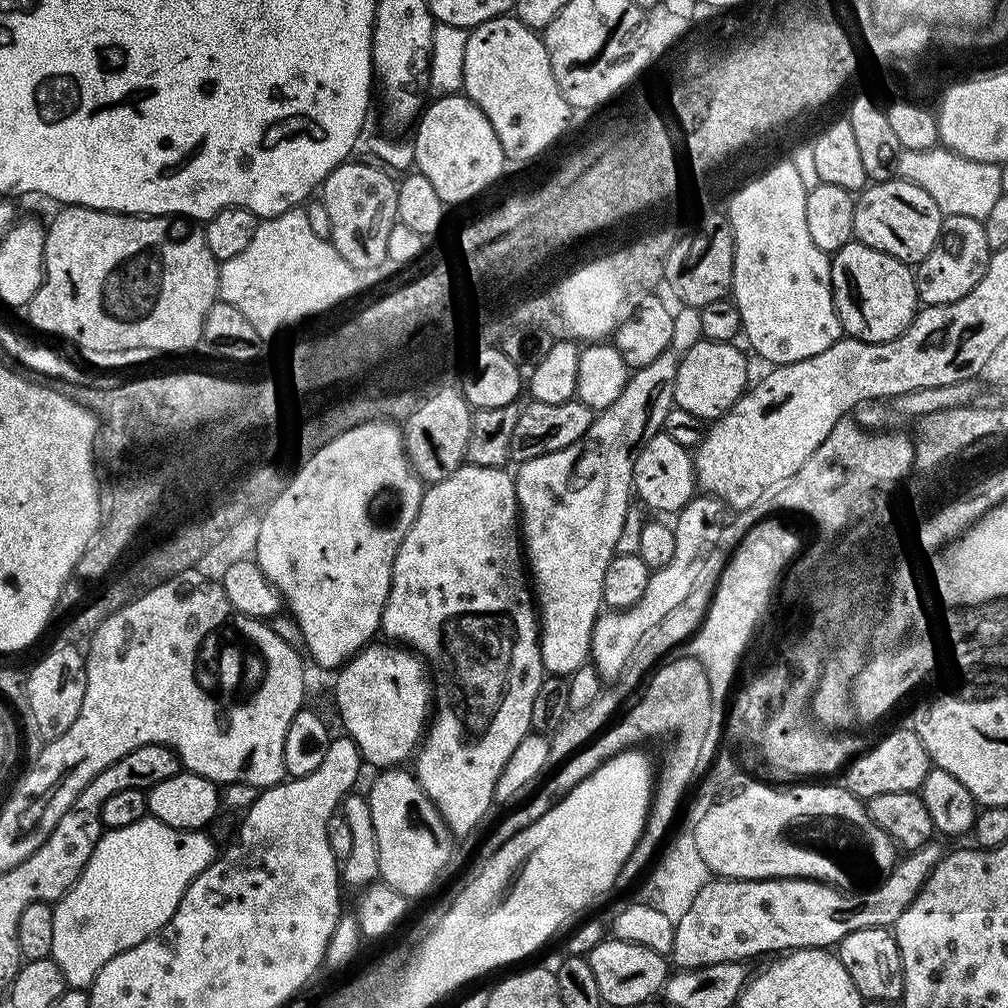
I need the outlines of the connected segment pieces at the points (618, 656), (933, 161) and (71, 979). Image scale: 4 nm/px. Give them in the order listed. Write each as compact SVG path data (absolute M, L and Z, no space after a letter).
M700 494L692 499L681 512L675 513L674 516L674 520L676 520L676 524L674 523L676 534L674 558L670 558L670 562L666 562L666 566L653 571L642 598L638 598L638 602L634 602L634 606L604 610L597 616L592 631L590 664L596 667L598 675L605 676L605 681L611 682L623 674L625 666L632 659L638 642L642 642L642 634L646 634L646 630L658 626L658 622L662 622L662 618L666 618L666 614L670 614L670 610L677 608L678 602L682 602L686 598L686 594L693 589L694 581L703 566L706 565L706 560L717 551L718 530L723 529L726 524L724 512L726 513L726 505L721 500L717 500L715 496Z
M943 146L926 151L902 150L896 167L899 179L922 186L930 194L941 215L981 222L990 214L998 198L1004 194L1001 170L1001 165L968 159Z
M145 818L134 822L134 826L110 828L101 835L98 846L94 846L94 854L90 854L90 862L86 862L72 889L61 900L55 901L52 910L54 946L51 959L60 967L67 987L91 989L96 975L110 958L138 946L138 942L153 936L170 922L190 882L194 882L194 878L198 878L198 874L202 874L218 855L218 848L212 845L208 834L204 830L175 828L166 826L161 820Z

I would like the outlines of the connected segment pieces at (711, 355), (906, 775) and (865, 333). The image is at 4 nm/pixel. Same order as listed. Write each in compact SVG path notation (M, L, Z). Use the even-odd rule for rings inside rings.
M703 338L694 346L690 346L682 362L676 366L675 407L690 410L690 414L698 414L698 418L702 418L705 422L715 422L726 415L730 406L738 402L738 398L750 384L748 360L744 357L745 349L736 347L735 343L714 342Z
M904 726L897 732L889 734L885 740L880 740L872 749L869 747L863 754L857 755L843 769L843 787L850 794L867 798L878 794L890 794L894 790L906 790L914 792L924 785L924 779L930 767L926 746L918 738L918 734L911 727Z
M859 242L839 248L831 262L836 313L840 315L841 329L851 339L886 342L908 329L918 311L916 277L909 265Z

